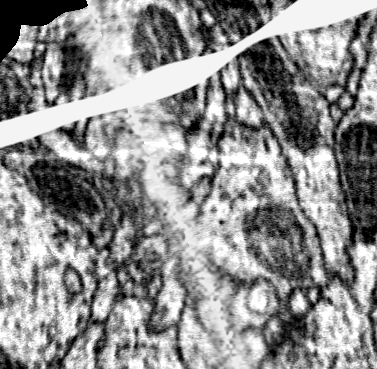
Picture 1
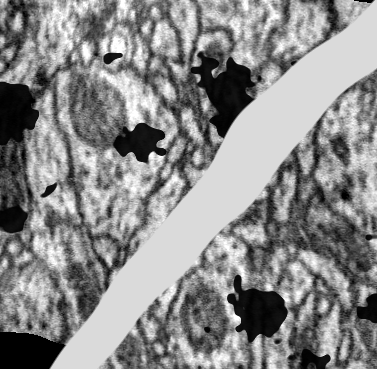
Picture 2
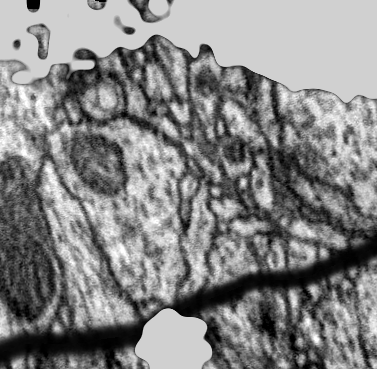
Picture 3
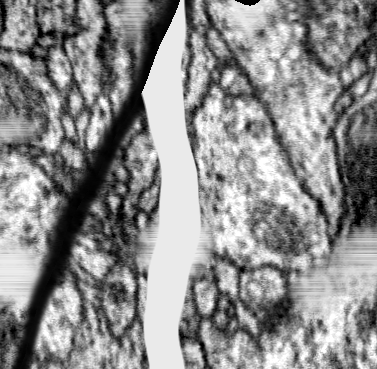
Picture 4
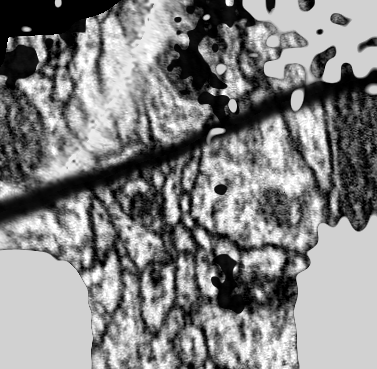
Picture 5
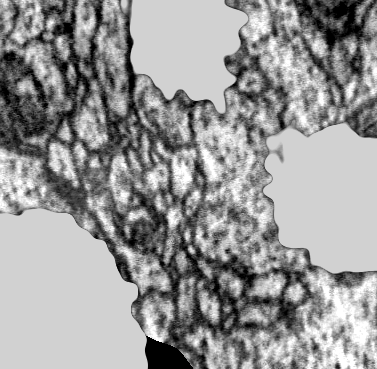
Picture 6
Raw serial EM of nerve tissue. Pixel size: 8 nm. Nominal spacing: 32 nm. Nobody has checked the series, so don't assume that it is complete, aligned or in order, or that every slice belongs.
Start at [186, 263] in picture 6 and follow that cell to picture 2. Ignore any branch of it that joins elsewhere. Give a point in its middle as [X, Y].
[180, 70]

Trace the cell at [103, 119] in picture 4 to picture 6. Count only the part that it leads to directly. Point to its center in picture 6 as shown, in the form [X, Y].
[90, 125]

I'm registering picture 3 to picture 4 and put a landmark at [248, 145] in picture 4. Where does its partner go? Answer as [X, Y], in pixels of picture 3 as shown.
[128, 248]

